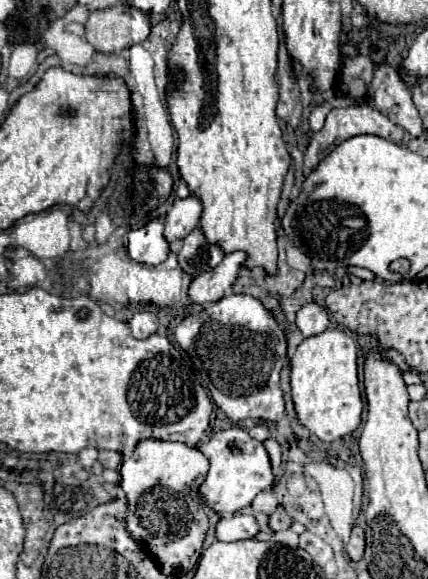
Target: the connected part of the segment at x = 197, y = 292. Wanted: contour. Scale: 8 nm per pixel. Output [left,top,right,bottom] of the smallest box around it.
[188,251,248,305]

